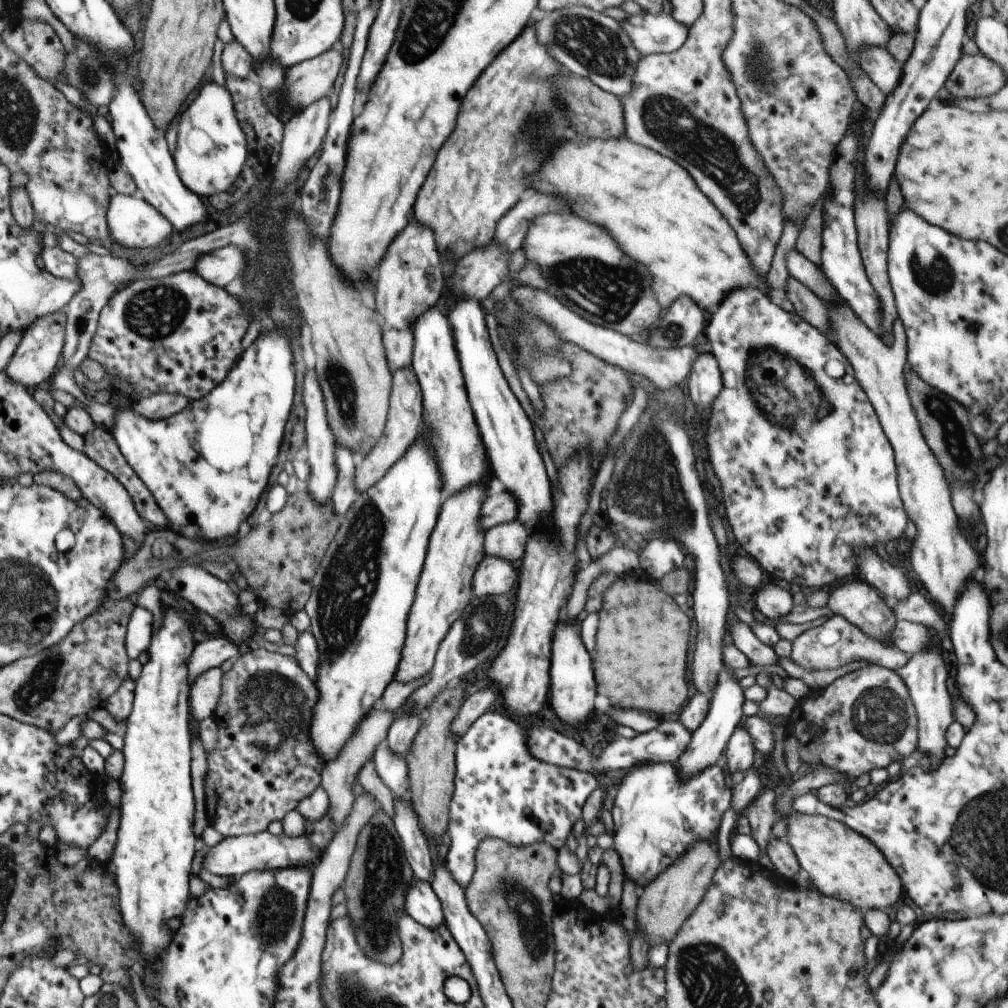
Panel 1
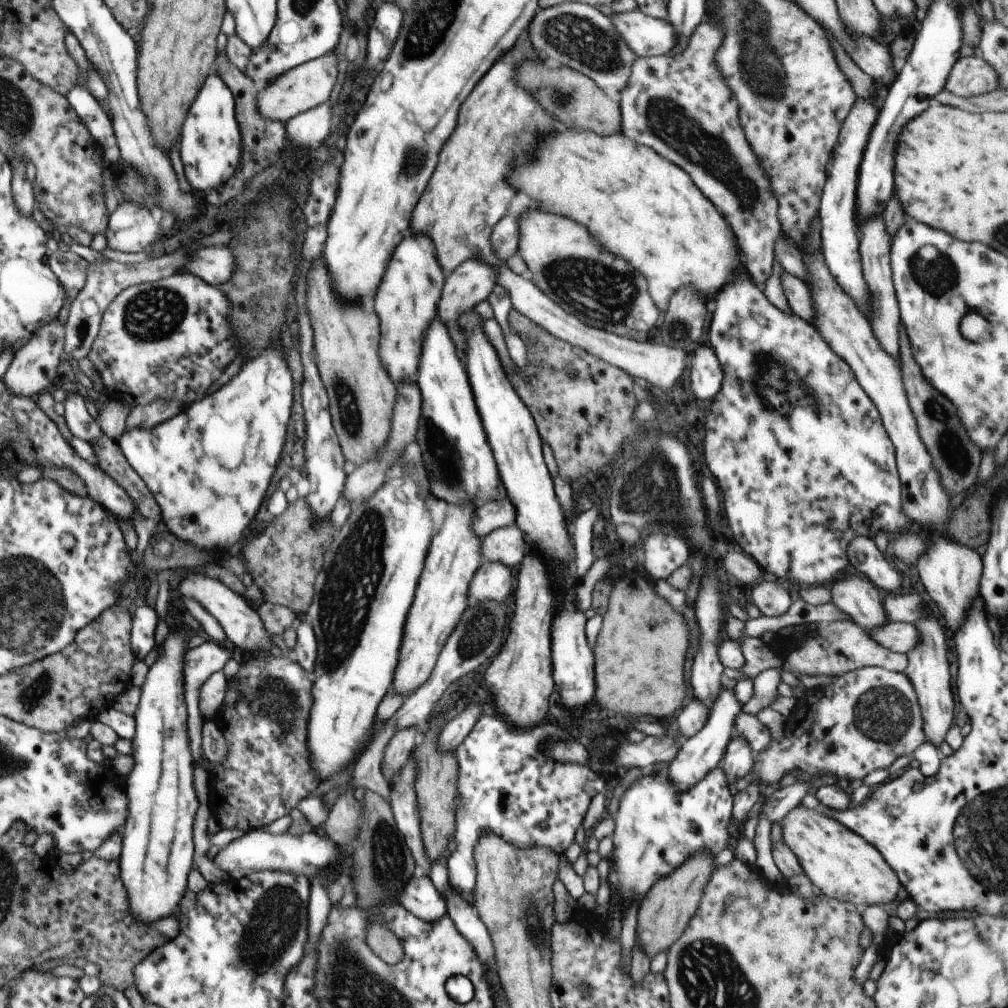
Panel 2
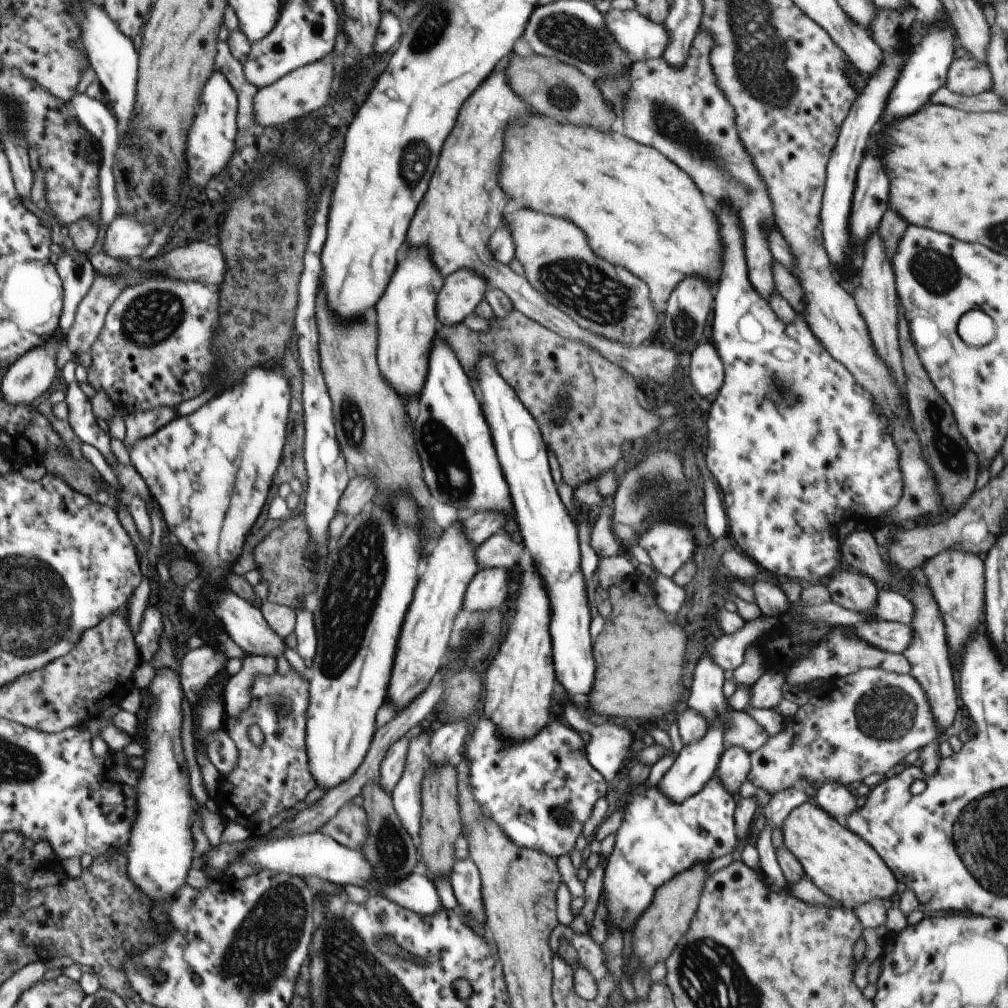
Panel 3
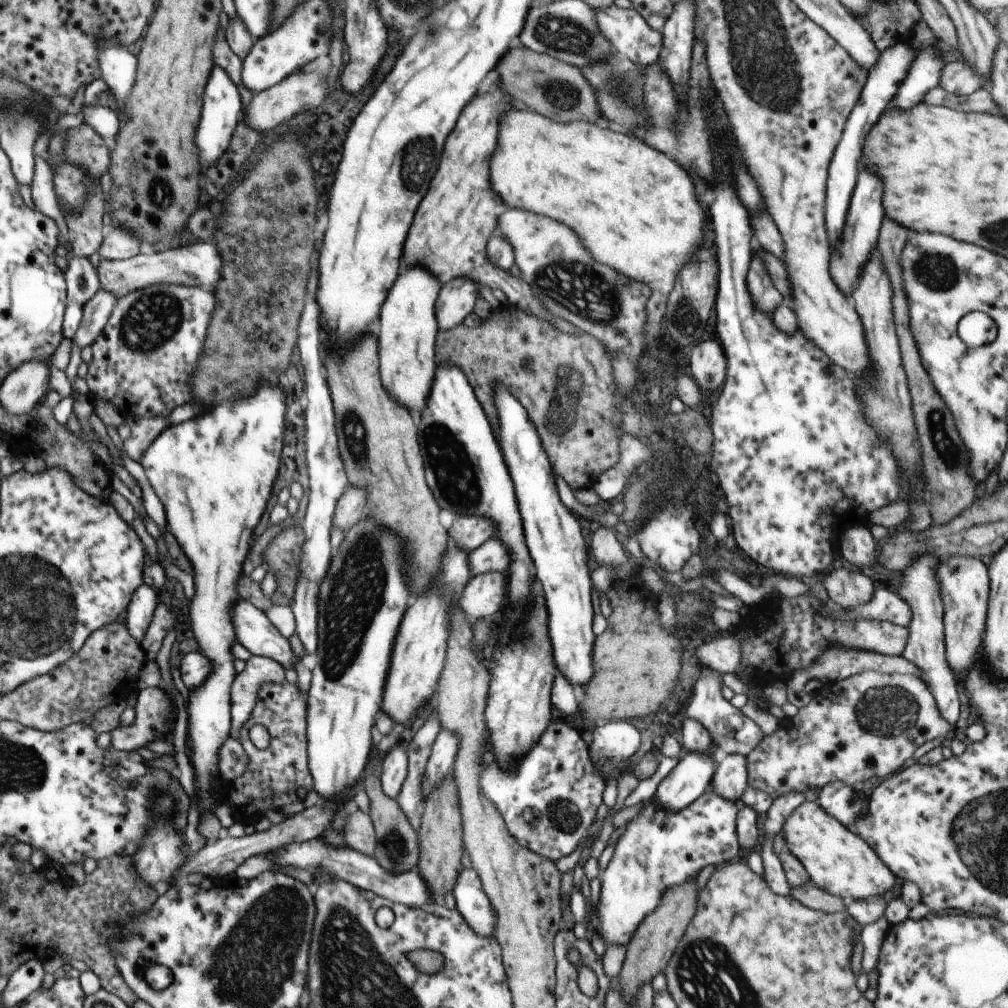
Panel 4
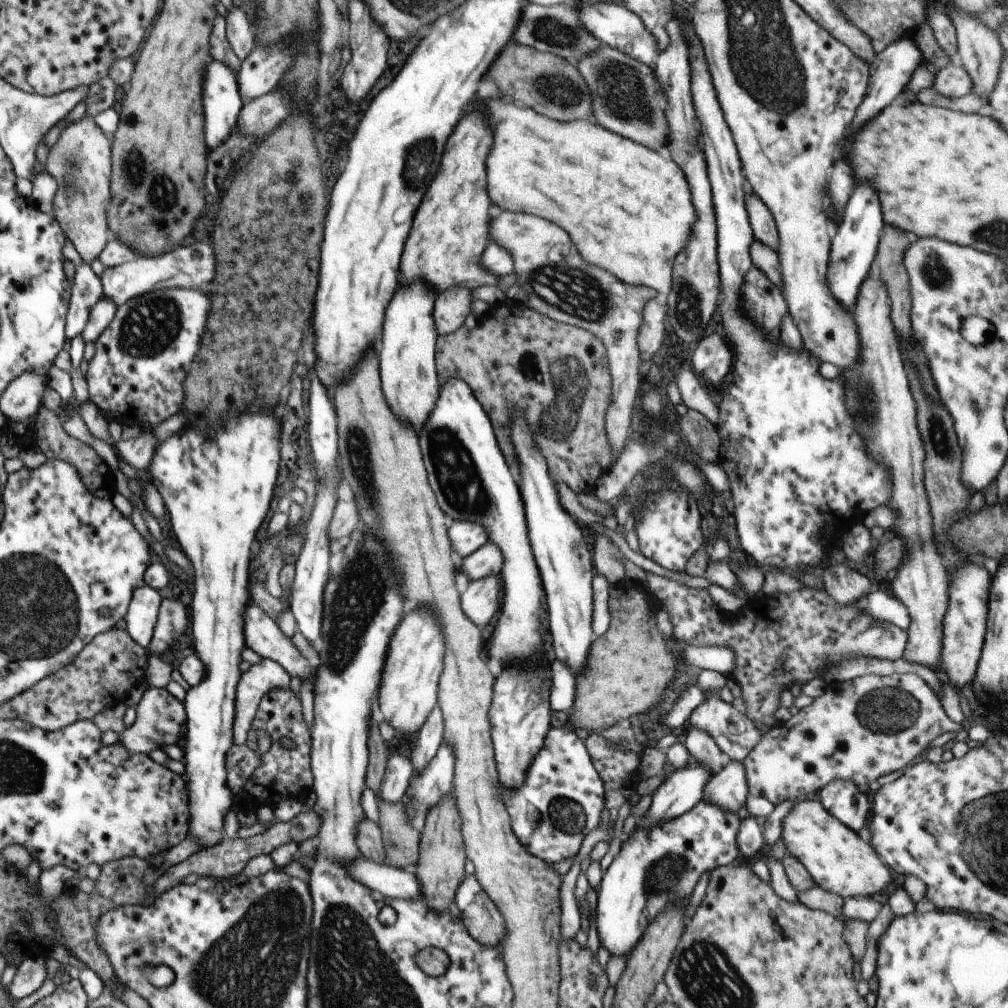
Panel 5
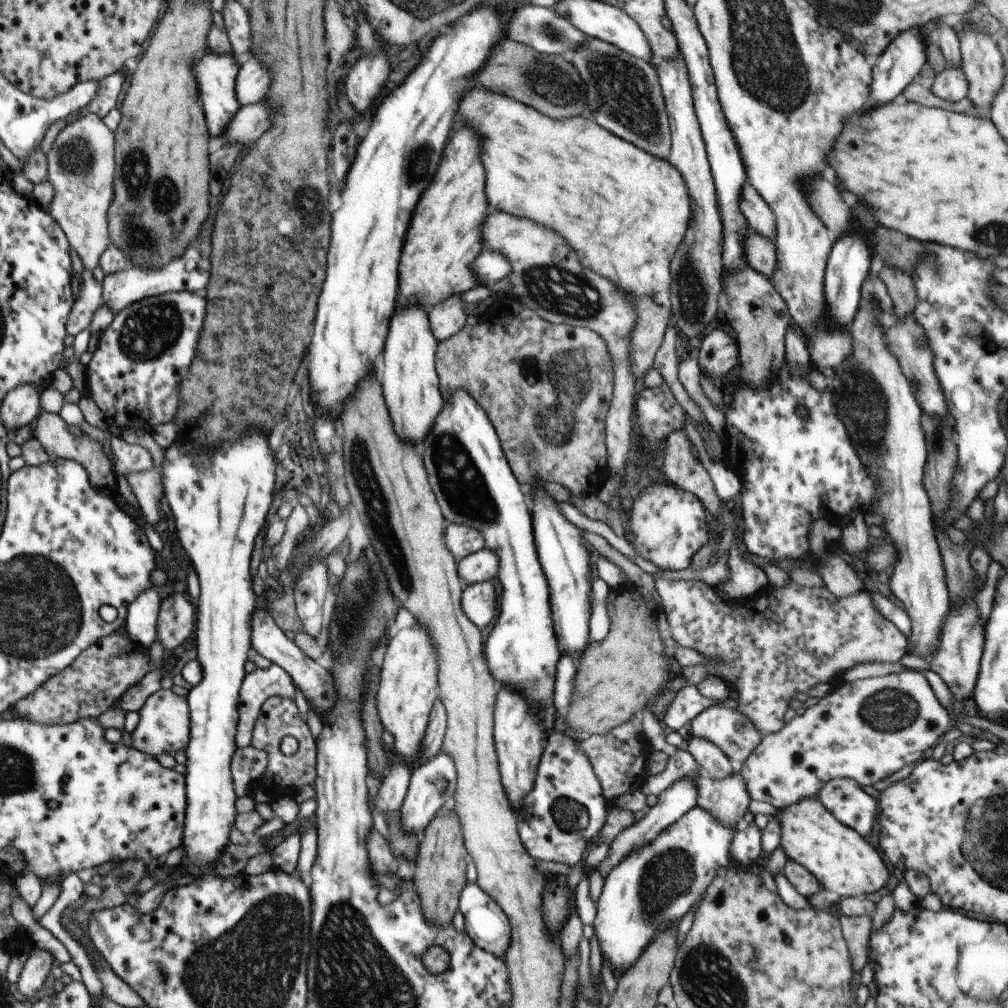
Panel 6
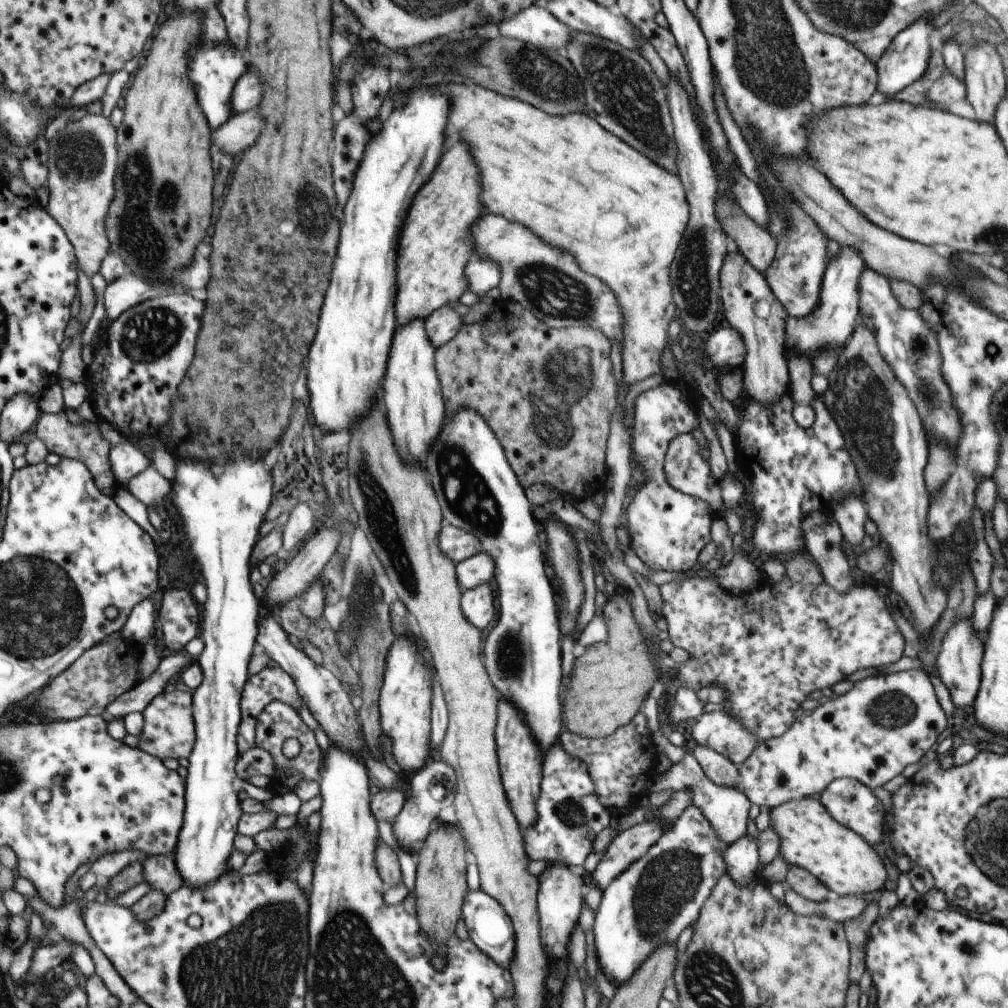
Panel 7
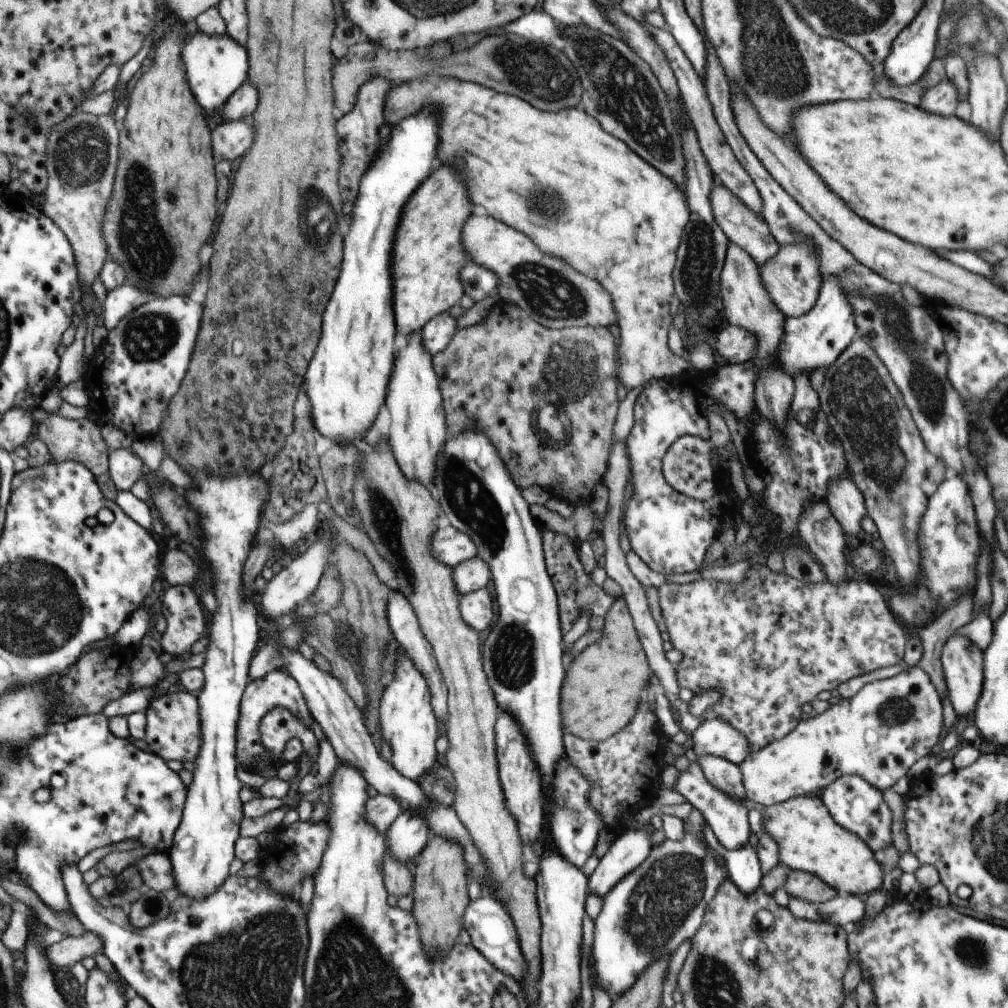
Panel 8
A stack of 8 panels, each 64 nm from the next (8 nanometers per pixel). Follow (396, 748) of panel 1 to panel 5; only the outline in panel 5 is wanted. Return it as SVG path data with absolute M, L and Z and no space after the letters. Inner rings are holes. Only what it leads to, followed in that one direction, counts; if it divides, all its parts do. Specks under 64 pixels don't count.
M389 755L378 798L382 798L388 804L403 801L414 774L414 768L406 756Z

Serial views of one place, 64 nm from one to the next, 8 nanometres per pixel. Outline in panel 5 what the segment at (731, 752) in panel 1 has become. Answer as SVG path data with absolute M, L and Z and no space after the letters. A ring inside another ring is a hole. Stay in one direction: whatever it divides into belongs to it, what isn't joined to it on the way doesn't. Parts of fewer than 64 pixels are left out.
M731 759L718 773L712 774L712 778L705 785L702 799L708 801L708 804L716 804L726 812L738 814L746 806L748 794L743 762Z

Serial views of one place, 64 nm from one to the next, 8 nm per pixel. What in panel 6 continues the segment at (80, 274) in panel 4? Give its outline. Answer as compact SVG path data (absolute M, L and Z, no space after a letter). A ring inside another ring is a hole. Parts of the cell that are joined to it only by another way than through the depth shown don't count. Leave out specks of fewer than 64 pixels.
M89 269L82 272L75 306L68 320L68 334L76 337L89 328L95 311L103 304L103 284L98 282Z

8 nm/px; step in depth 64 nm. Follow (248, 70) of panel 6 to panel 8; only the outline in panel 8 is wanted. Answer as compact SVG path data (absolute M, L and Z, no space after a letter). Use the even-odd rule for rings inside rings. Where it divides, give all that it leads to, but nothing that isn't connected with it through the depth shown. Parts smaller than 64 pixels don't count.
M246 80L243 86L236 91L231 98L224 104L220 110L220 120L213 122L214 126L223 122L234 122L235 120L244 120L250 116L258 106L258 90L252 84L252 81Z

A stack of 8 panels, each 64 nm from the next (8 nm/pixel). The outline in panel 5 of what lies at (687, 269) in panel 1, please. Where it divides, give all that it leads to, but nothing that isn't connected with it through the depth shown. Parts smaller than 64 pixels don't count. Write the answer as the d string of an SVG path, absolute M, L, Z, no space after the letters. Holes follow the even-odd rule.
M488 100L488 114L492 116L492 122L494 122L494 154L488 156L486 160L486 166L488 166L488 196L492 200L495 211L496 210L509 210L515 213L531 214L560 228L564 228L572 238L574 238L574 244L576 248L580 250L582 258L590 264L596 264L608 272L612 272L614 276L618 276L622 282L626 284L632 284L632 286L646 286L646 288L653 288L656 291L656 296L653 296L642 312L642 326L638 330L638 336L636 336L636 342L638 342L638 350L640 350L640 364L643 361L653 360L656 351L661 348L664 342L664 336L668 334L664 322L667 320L668 314L668 295L671 288L671 276L674 265L674 258L684 250L690 234L692 234L692 226L696 224L698 216L696 216L696 208L694 208L692 202L692 193L690 192L690 185L684 176L684 172L678 168L678 164L674 160L667 157L666 153L650 150L638 144L632 142L628 138L622 138L614 132L610 132L607 128L600 126L594 122L593 119L582 119L569 121L570 124L564 124L564 122L558 122L558 120L552 120L547 116L540 116L540 113L536 114L532 108L520 108L512 102L502 102L502 100Z

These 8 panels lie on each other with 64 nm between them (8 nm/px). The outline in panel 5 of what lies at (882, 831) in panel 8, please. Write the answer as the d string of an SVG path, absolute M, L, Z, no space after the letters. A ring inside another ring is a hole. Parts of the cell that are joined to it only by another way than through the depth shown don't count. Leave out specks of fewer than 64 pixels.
M834 780L815 797L829 814L856 833L869 825L872 810L869 795L862 794L852 782Z

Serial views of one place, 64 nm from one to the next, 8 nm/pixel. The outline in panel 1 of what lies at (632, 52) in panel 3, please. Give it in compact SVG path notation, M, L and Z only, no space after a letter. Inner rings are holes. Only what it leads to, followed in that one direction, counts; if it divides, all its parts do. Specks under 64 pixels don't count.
M667 13L637 14L619 22L641 57L678 50L688 38L689 28Z

